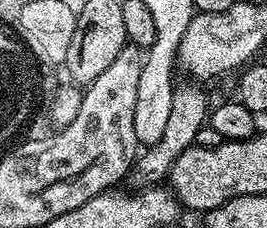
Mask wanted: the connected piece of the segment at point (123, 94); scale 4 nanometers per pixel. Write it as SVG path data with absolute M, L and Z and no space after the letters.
M137 47L122 49L103 73L91 85L85 86L76 119L72 119L72 123L63 128L64 145L72 159L72 171L58 171L58 175L68 175L68 181L72 181L96 165L102 155L106 155L106 159L114 159L114 175L118 175L118 182L127 180L140 153L134 120L136 89L139 86L143 58L143 50Z

